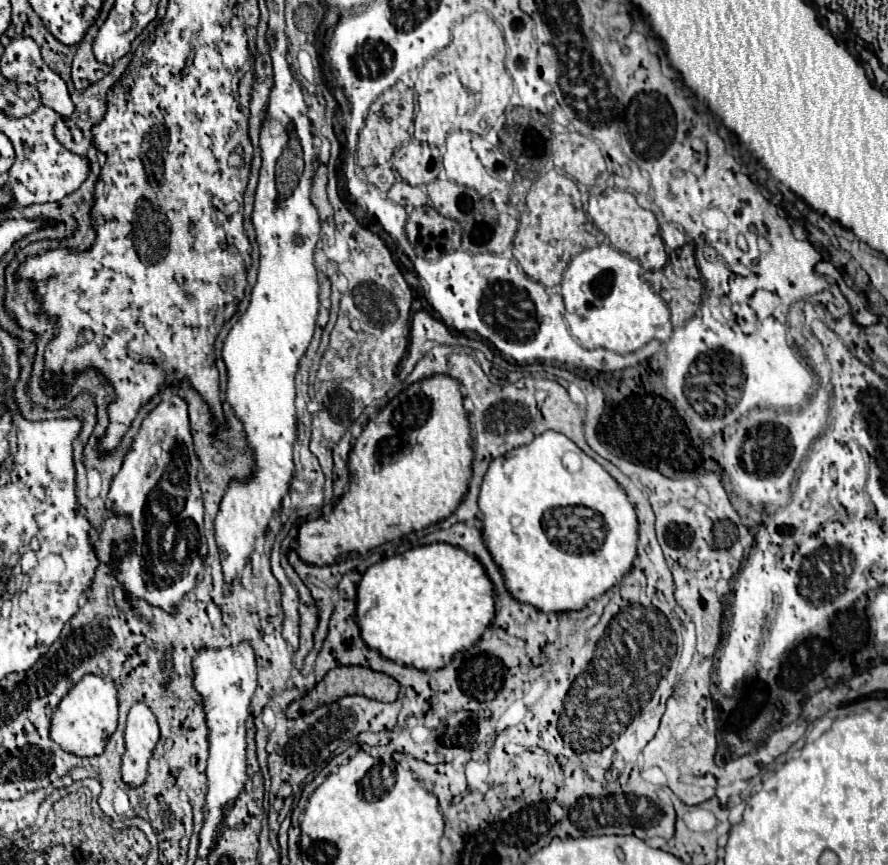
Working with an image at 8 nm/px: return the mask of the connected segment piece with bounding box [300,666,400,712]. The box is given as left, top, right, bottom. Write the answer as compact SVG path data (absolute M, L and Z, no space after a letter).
M338 666L300 700L302 712L312 712L322 704L336 702L348 694L362 694L380 702L394 702L400 696L400 684L382 672L364 666Z

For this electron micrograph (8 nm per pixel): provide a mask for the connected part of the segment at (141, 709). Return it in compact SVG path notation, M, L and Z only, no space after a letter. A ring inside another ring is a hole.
M136 702L128 712L126 722L126 752L122 756L122 780L130 786L142 786L148 776L148 760L160 738L158 722L142 702Z

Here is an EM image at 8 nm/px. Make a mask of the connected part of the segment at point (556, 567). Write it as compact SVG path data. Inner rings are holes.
M544 432L530 444L514 450L512 456L496 458L484 476L478 506L484 514L484 542L500 570L504 570L510 594L542 612L582 610L588 600L600 598L616 586L636 558L638 518L626 492L598 462L560 432ZM566 452L580 456L578 472L570 472L564 466L562 458Z

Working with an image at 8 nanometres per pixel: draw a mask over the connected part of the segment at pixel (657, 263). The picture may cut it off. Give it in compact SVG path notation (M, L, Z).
M606 188L604 194L590 198L588 214L592 216L594 224L606 234L606 238L610 240L610 244L616 250L630 254L646 270L658 270L666 264L668 256L666 256L666 250L664 250L664 242L660 238L658 220L650 210L640 208L632 194L622 192L622 190L614 190L614 188Z

